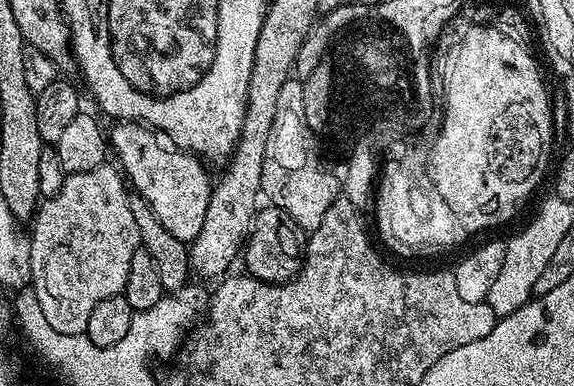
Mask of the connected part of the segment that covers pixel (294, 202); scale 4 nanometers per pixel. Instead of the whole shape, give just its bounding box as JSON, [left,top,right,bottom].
[261,78,339,233]

